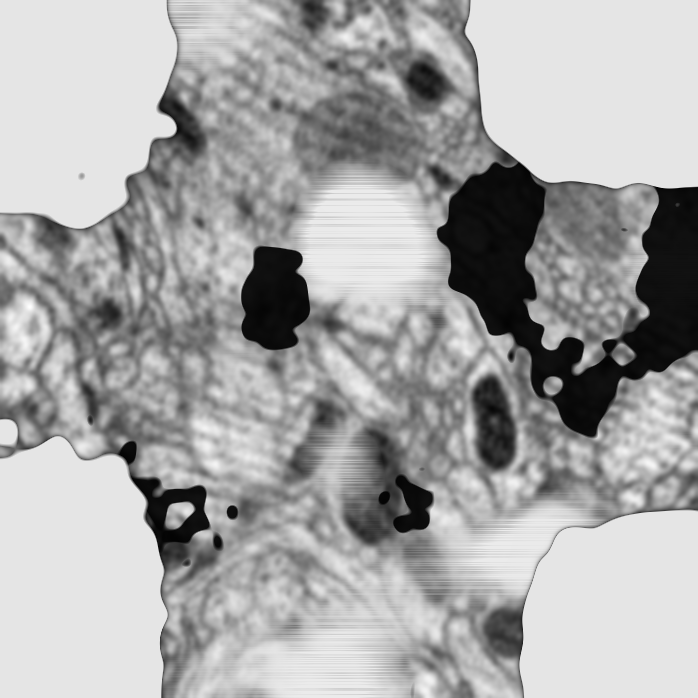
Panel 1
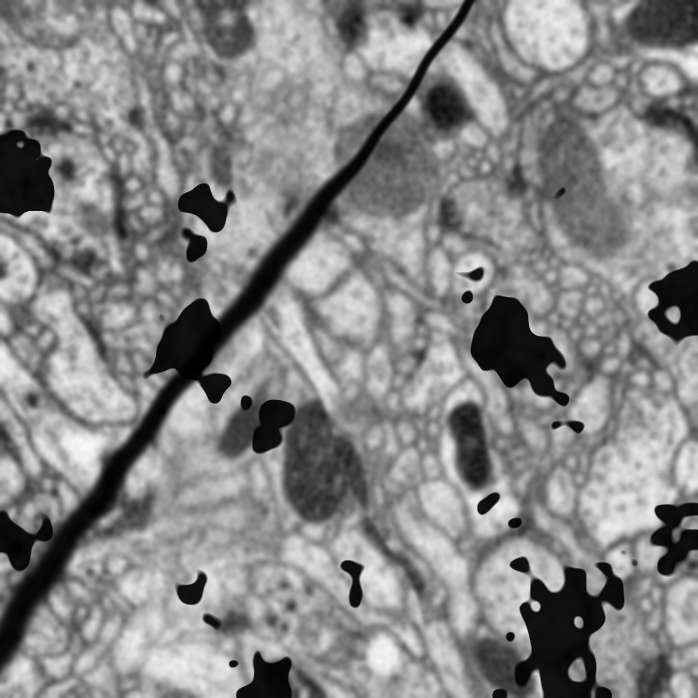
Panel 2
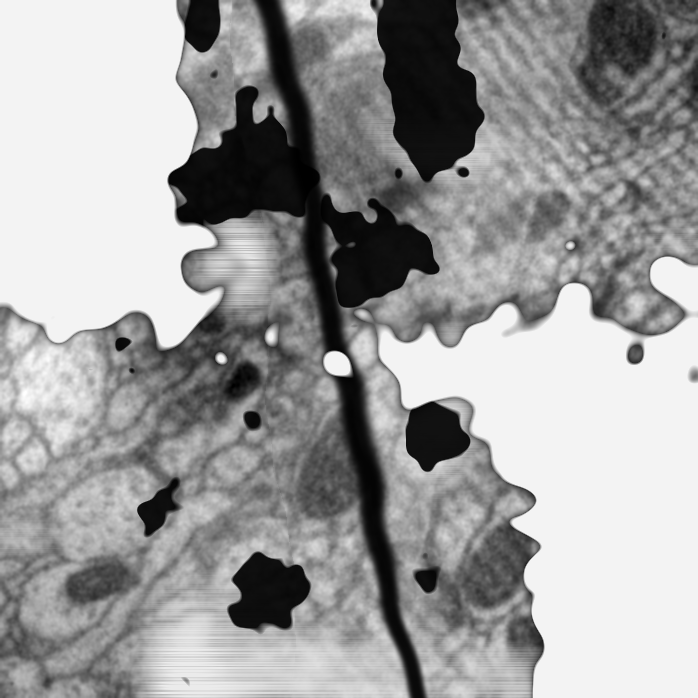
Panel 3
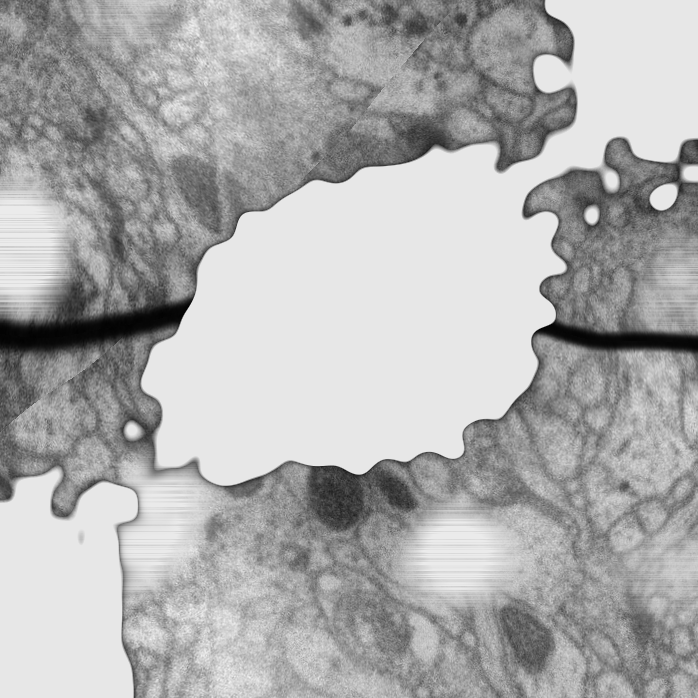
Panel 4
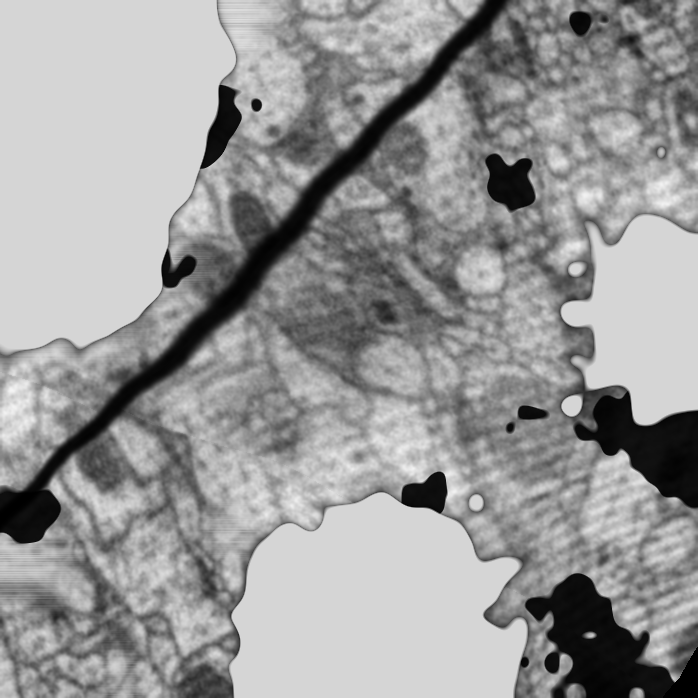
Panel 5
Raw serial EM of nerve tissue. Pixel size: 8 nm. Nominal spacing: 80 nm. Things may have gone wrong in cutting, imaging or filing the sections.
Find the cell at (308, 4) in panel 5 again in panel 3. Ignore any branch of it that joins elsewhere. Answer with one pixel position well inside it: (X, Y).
(32, 460)

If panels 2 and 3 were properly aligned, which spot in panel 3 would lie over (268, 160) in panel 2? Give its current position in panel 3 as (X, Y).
(524, 166)

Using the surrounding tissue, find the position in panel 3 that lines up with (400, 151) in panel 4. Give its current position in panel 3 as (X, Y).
(329, 70)

